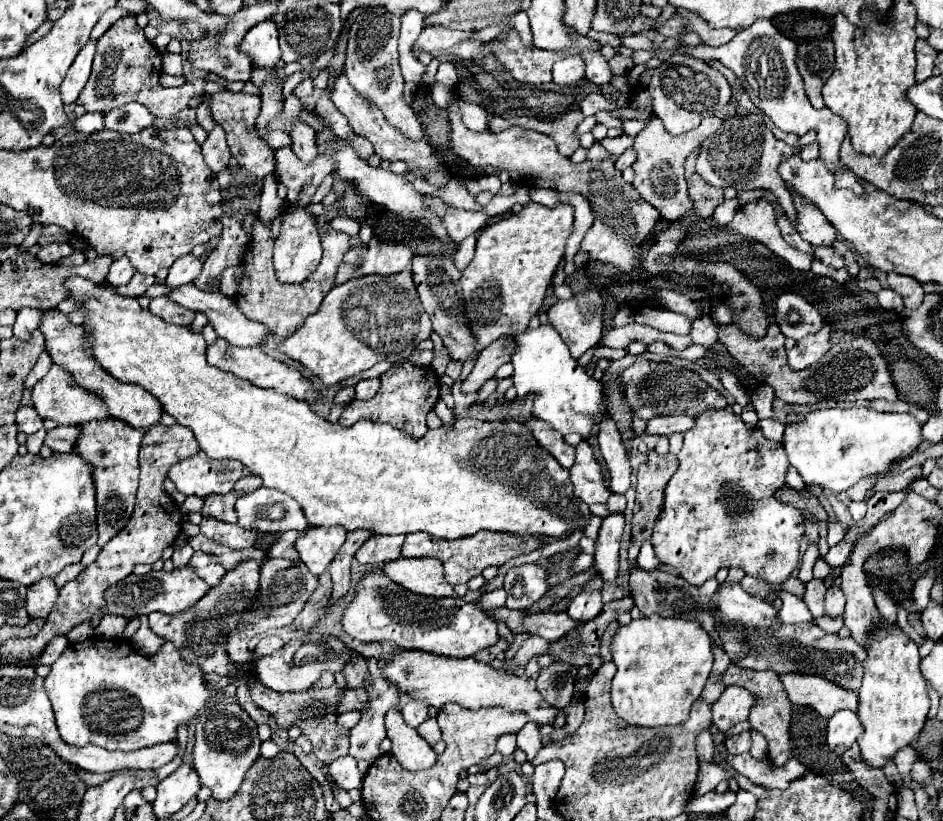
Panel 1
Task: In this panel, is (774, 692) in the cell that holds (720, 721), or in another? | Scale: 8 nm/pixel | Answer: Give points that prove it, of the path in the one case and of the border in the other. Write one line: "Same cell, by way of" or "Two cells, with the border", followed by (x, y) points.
Two cells, with the border (727, 686), (739, 685), (740, 687), (744, 687), (744, 689), (751, 691), (757, 697), (757, 703), (755, 704), (755, 707), (751, 710), (749, 722)

